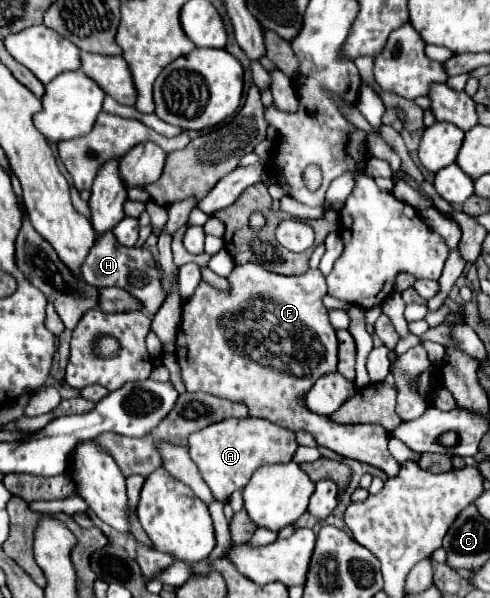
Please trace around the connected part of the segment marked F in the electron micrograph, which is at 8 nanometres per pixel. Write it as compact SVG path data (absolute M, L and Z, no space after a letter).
M245 263L245 265L237 265L233 269L233 273L227 277L229 283L231 283L231 291L229 293L221 293L217 289L213 289L211 285L207 285L205 281L201 281L201 285L197 287L195 295L191 297L191 301L183 307L183 315L181 315L181 325L179 325L179 333L177 333L177 361L181 365L181 375L183 375L183 381L185 381L185 387L187 391L205 391L205 393L211 393L211 395L217 395L217 397L223 397L223 399L229 399L229 401L245 401L245 405L249 407L249 415L251 417L263 417L263 419L269 419L269 421L275 421L277 425L285 427L285 429L291 429L291 431L309 431L317 445L321 447L327 447L331 451L335 451L337 455L345 457L345 459L355 459L355 461L361 461L361 463L367 463L367 465L373 465L381 471L385 471L387 477L395 477L399 473L399 465L397 461L391 457L389 449L387 449L387 443L389 443L389 433L379 427L379 425L363 425L363 427L357 427L357 425L339 425L339 423L333 423L329 421L327 417L323 415L315 415L311 413L299 399L313 387L313 383L323 377L325 373L333 373L337 371L337 337L335 337L335 329L331 327L329 323L329 313L323 305L323 295L327 293L327 285L325 285L325 277L321 275L319 269L309 269L305 275L301 277L285 277L285 275L277 275L277 273L269 273L265 271L263 267L255 265L255 263Z

